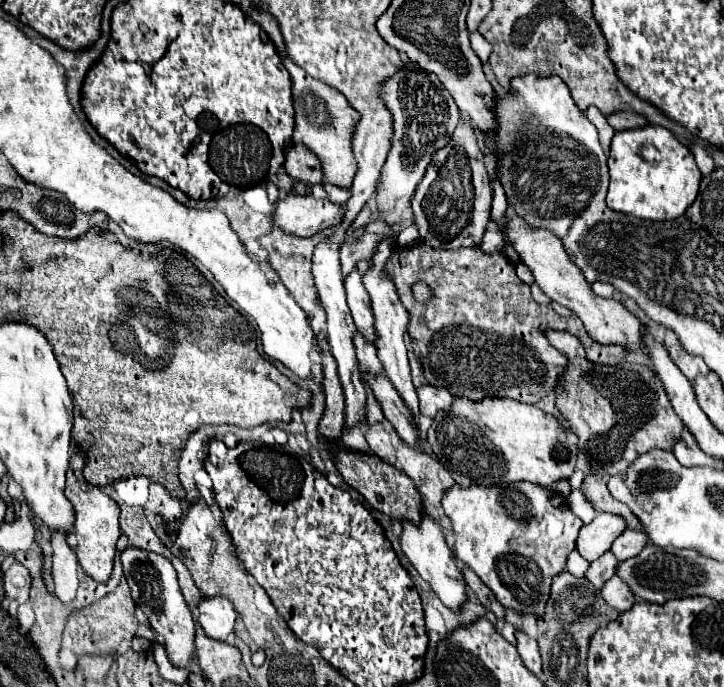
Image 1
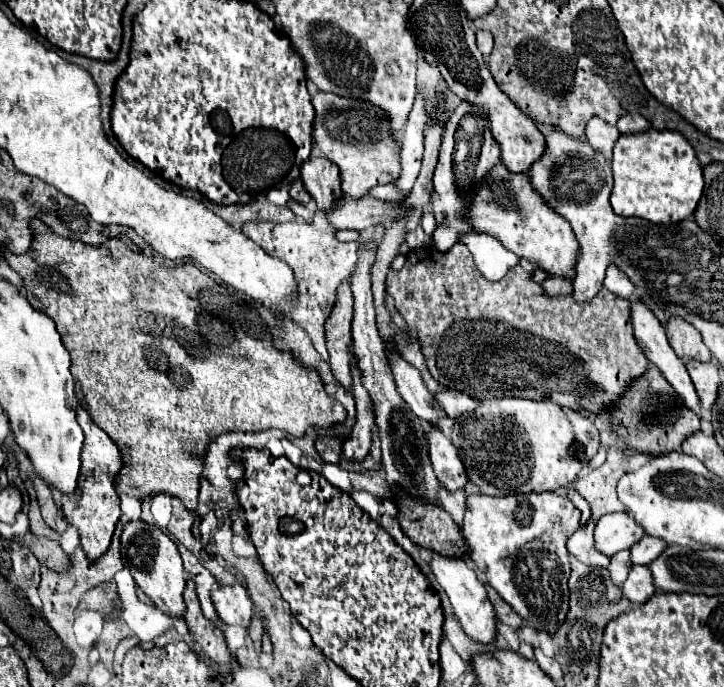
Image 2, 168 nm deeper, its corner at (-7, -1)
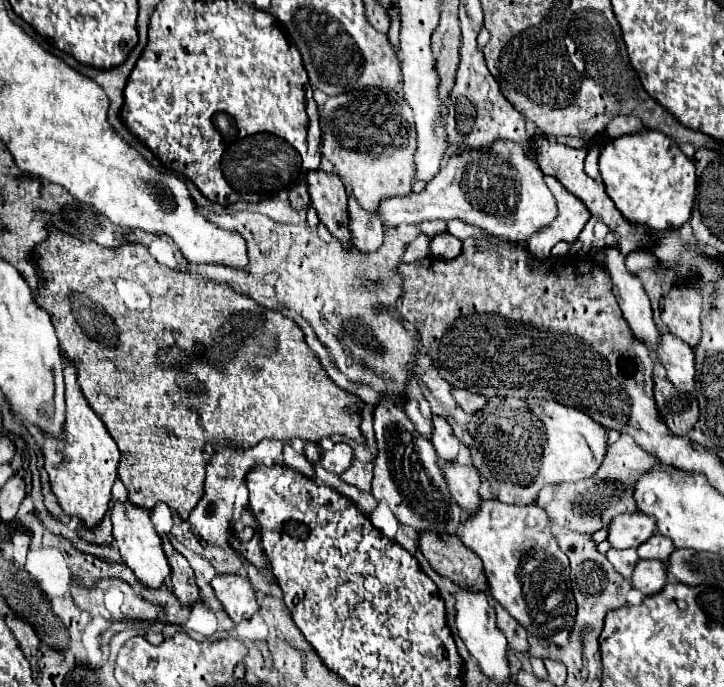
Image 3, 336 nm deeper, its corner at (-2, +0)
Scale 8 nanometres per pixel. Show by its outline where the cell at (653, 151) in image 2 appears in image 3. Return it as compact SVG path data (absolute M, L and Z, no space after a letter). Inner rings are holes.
M644 129L642 133L608 139L600 153L600 173L608 197L628 221L656 231L672 231L690 219L696 197L694 163L664 133Z

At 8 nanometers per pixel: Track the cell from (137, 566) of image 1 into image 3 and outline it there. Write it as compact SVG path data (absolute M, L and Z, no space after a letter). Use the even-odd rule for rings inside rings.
M114 503L112 525L114 525L114 539L120 549L122 561L134 571L134 575L138 577L138 581L142 585L146 585L148 589L160 589L166 583L166 579L170 577L172 569L170 569L170 563L166 561L162 539L150 523L148 511L142 507L136 507L132 503L128 503L126 507L122 507L120 503Z

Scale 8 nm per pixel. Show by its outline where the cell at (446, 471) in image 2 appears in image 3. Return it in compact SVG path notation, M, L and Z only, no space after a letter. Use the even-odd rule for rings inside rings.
M456 461L442 465L444 471L444 479L448 483L448 491L454 497L454 501L474 513L480 505L480 497L478 497L478 487L480 487L480 475L474 467L470 465L458 465Z

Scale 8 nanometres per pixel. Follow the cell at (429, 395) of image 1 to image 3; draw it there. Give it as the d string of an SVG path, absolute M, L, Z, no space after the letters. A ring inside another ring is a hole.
M452 389L452 397L458 403L458 407L462 411L466 411L466 413L476 413L478 409L482 409L488 403L486 397L470 393L470 391L464 391L464 389Z

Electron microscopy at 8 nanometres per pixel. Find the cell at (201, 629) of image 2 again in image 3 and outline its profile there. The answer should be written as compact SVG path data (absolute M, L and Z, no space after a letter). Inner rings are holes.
M162 537L162 543L164 543L168 563L172 567L174 595L182 601L182 605L194 607L200 601L200 593L198 593L198 587L194 583L194 571L188 565L188 561L170 545L170 541L166 537Z

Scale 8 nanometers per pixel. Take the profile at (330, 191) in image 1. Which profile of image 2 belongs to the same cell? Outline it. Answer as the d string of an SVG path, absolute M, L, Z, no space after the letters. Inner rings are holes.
M387 184L387 186L377 186L375 190L371 190L371 196L373 198L381 198L381 200L395 200L395 202L403 202L409 192L399 192L397 186L393 184Z

